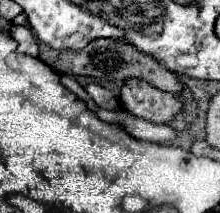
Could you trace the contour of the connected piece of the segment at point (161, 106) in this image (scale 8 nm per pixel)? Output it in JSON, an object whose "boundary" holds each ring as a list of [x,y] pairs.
{"boundary":[[[131,78],[121,88],[121,106],[137,118],[163,124],[183,110],[183,100],[181,94],[165,94],[143,80]]]}

